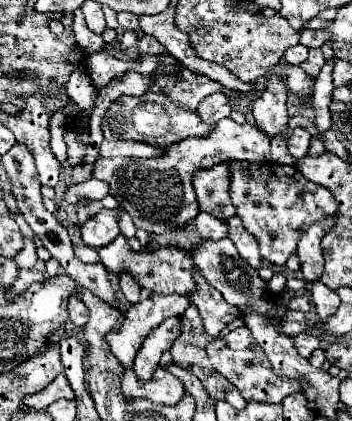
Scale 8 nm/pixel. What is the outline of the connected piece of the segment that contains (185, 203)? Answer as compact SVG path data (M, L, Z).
M230 118L220 120L214 130L206 136L192 136L186 138L182 142L176 142L172 146L166 148L166 154L158 156L158 158L104 158L98 156L96 164L94 164L94 178L102 180L110 186L110 194L120 202L120 206L134 218L134 224L146 232L154 232L154 234L164 234L164 232L172 232L184 224L188 224L190 220L196 218L198 210L198 202L196 202L196 194L194 194L194 186L192 186L192 176L194 170L206 170L210 166L216 166L220 162L226 160L248 160L248 162L258 162L258 164L266 164L270 162L270 138L266 134L262 134L254 124L236 124Z

